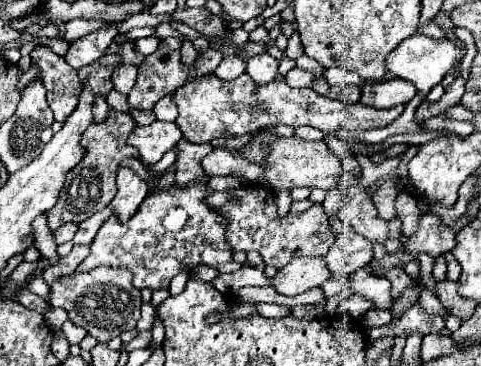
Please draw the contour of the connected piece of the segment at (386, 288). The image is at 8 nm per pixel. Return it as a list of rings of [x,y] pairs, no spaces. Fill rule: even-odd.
[[[360,268],[350,276],[348,288],[370,300],[376,306],[376,310],[390,310],[392,306],[392,284],[388,278],[372,276]]]

